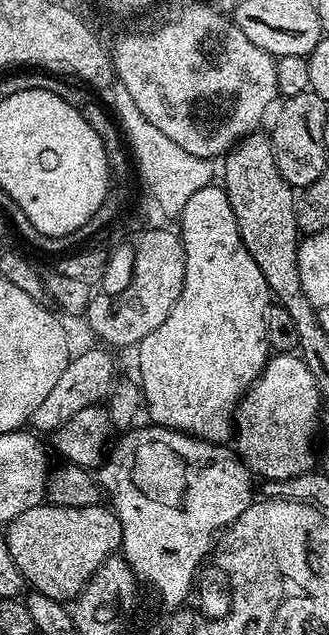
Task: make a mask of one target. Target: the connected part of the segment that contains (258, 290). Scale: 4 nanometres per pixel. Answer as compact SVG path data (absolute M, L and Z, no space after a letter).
M212 184L201 188L201 192L196 192L189 199L189 204L185 204L183 213L177 219L177 233L183 240L183 251L187 257L181 296L177 296L177 304L173 304L164 322L139 341L138 377L154 425L168 426L170 430L180 430L182 434L204 438L206 442L223 444L232 437L233 419L243 395L267 366L267 281L265 276L261 276L261 268L257 268L253 256L249 256L241 240L237 216L233 216L229 196L223 191L222 185Z

